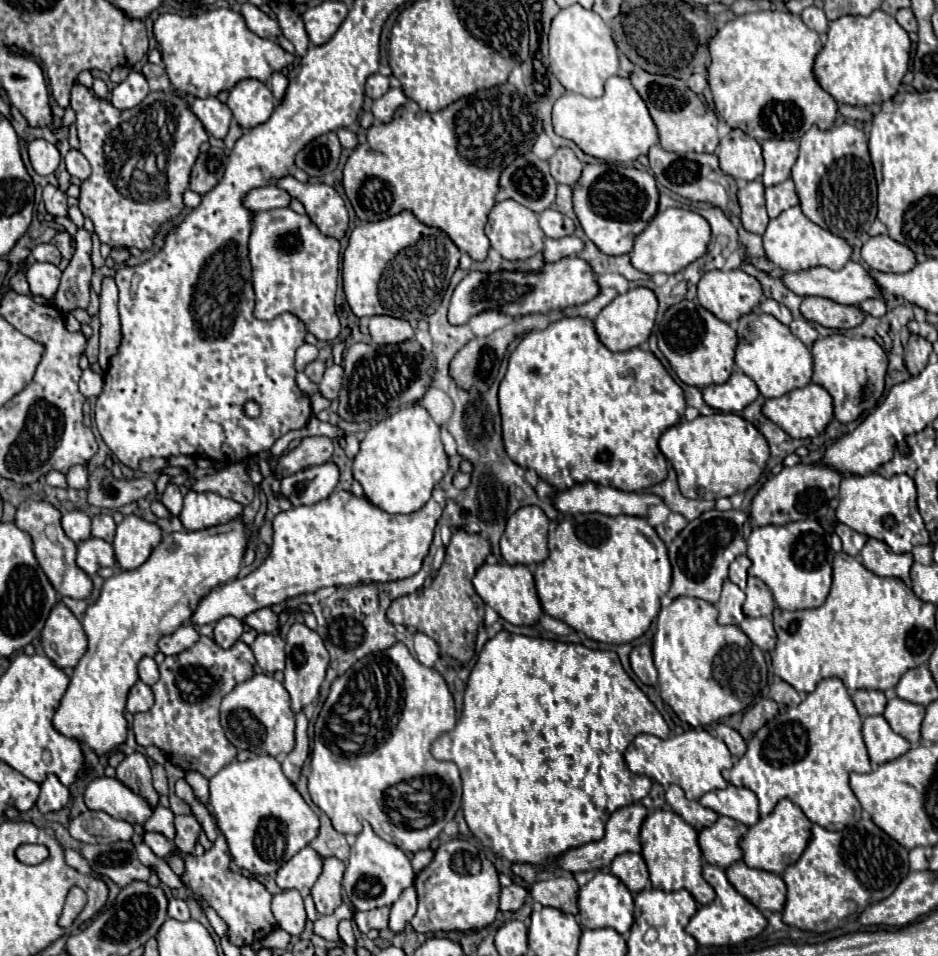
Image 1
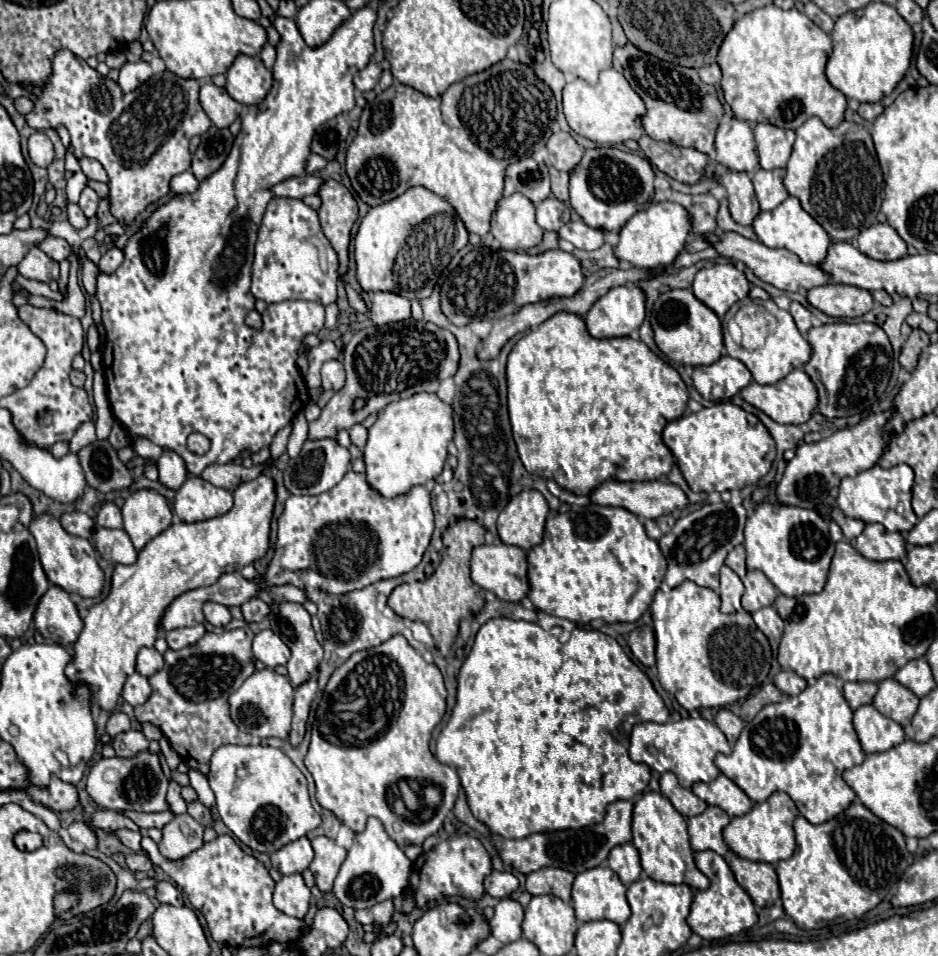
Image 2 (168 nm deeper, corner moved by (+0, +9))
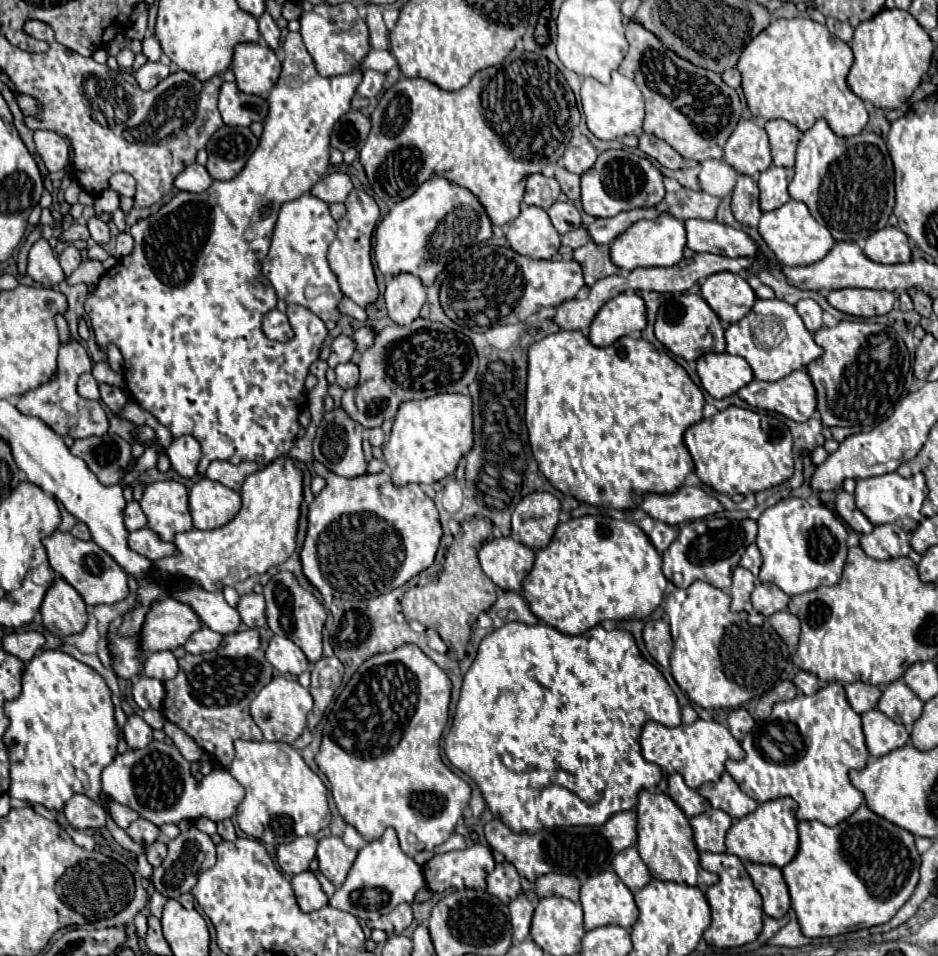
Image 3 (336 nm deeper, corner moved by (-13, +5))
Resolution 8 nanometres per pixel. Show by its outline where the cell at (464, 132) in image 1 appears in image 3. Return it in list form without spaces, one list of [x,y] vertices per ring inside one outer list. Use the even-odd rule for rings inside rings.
[[[513,49],[501,65],[475,73],[459,91],[443,91],[425,79],[401,77],[379,99],[379,105],[371,113],[371,123],[371,133],[359,151],[359,159],[381,201],[387,205],[399,203],[411,197],[417,185],[441,175],[469,189],[487,211],[491,223],[503,227],[519,213],[525,177],[529,173],[541,173],[551,159],[555,163],[563,155],[571,137],[571,125],[579,123],[579,111],[573,91],[553,63],[535,53]]]

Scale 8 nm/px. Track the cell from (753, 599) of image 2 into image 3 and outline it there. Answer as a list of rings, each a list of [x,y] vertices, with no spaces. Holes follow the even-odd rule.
[[[759,583],[751,595],[751,603],[753,607],[765,615],[765,617],[771,617],[773,613],[777,611],[783,611],[787,609],[787,603],[789,603],[789,595],[783,593],[777,585],[773,583]]]

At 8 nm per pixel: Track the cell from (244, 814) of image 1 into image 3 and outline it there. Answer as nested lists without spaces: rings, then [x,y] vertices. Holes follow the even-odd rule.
[[[235,741],[235,759],[229,773],[245,785],[245,797],[237,807],[237,823],[247,837],[279,845],[291,843],[295,837],[317,835],[317,831],[331,823],[323,781],[305,765],[299,751],[291,745]]]

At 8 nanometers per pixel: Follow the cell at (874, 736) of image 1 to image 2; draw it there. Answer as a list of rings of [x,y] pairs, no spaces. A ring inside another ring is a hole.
[[[862,705],[854,711],[854,729],[864,753],[880,753],[904,741],[904,729],[876,711],[872,705]]]

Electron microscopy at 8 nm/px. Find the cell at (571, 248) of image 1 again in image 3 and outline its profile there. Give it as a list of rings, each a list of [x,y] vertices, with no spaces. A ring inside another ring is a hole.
[[[659,207],[653,209],[631,209],[631,211],[623,211],[615,217],[609,219],[595,219],[589,227],[587,233],[591,237],[591,241],[595,245],[609,245],[613,243],[619,235],[623,235],[633,223],[641,221],[641,219],[653,219],[659,215]]]

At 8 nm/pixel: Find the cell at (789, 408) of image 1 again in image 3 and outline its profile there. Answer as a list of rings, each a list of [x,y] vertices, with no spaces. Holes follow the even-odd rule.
[[[805,369],[775,383],[753,379],[737,395],[751,407],[781,413],[797,423],[811,419],[817,411],[817,391]]]

